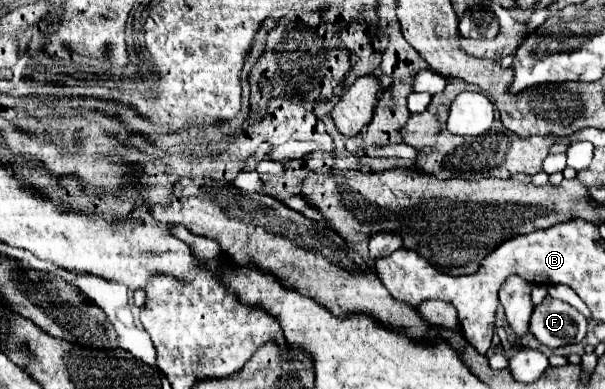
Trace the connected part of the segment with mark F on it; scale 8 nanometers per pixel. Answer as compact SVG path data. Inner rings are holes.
M548 296L534 308L530 330L542 344L558 348L582 342L588 332L588 320L574 306Z

